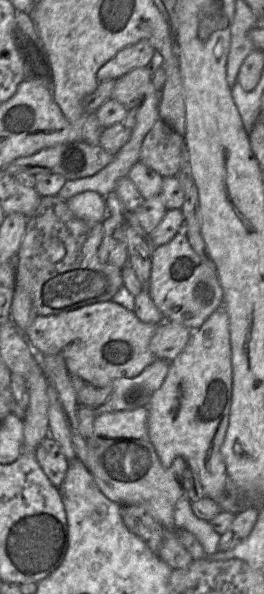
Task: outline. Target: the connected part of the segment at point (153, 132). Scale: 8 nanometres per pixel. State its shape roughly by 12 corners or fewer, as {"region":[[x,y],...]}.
{"region":[[158,119],[139,161],[163,178],[177,177],[183,136]]}

